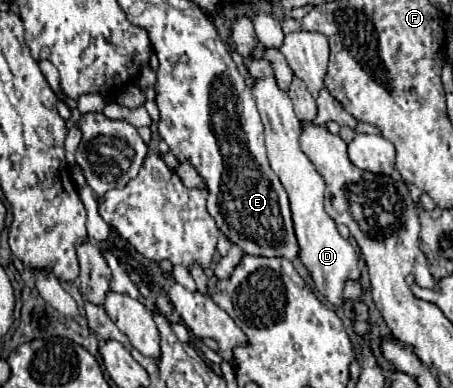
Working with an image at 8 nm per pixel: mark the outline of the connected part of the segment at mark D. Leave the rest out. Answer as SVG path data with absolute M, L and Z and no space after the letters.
M245 60L245 64L247 64L251 76L255 78L253 96L255 96L263 126L265 126L265 144L267 144L271 168L279 176L283 188L289 194L293 226L295 226L295 236L297 236L297 244L299 244L299 260L309 270L315 290L319 290L333 306L341 308L347 302L343 296L345 282L361 278L359 256L353 250L353 246L345 238L341 238L335 222L323 210L325 180L321 178L321 174L313 168L311 160L299 148L301 124L293 112L293 104L291 104L287 92L283 92L277 86L277 82L273 78L271 64L267 60Z

